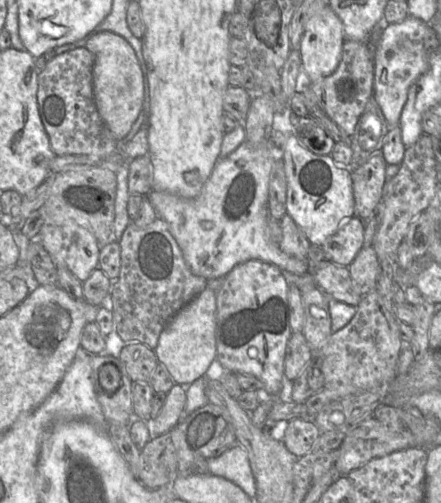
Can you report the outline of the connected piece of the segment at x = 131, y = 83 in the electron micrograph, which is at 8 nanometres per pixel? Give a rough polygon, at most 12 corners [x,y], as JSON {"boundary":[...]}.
{"boundary":[[94,34],[97,111],[120,142],[144,108],[129,42]]}

